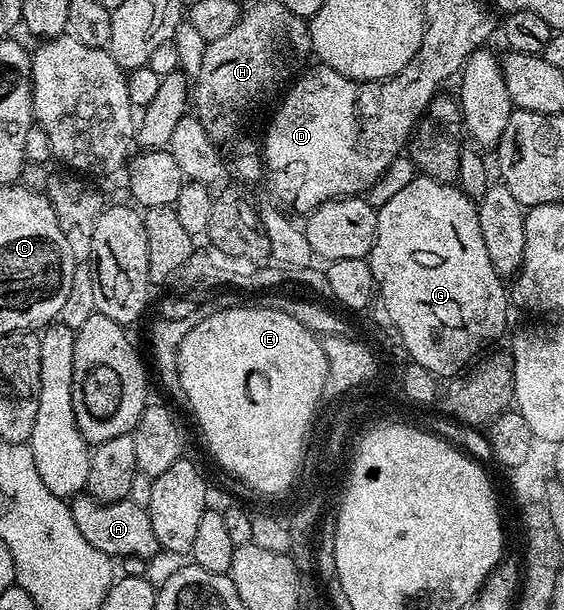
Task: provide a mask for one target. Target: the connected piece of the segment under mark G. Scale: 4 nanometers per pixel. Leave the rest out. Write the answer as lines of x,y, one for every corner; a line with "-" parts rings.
418,176
376,211
378,232
370,261
378,298
384,302
394,330
400,333
401,344
408,349
407,357
440,380
457,377
508,322
510,294
505,279
490,264
476,208
477,203
467,198
459,185

